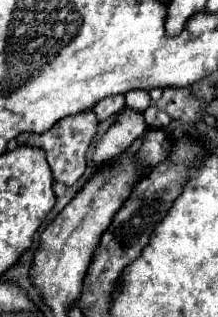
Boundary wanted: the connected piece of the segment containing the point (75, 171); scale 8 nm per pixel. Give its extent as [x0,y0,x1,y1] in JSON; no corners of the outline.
[17,113,99,185]

